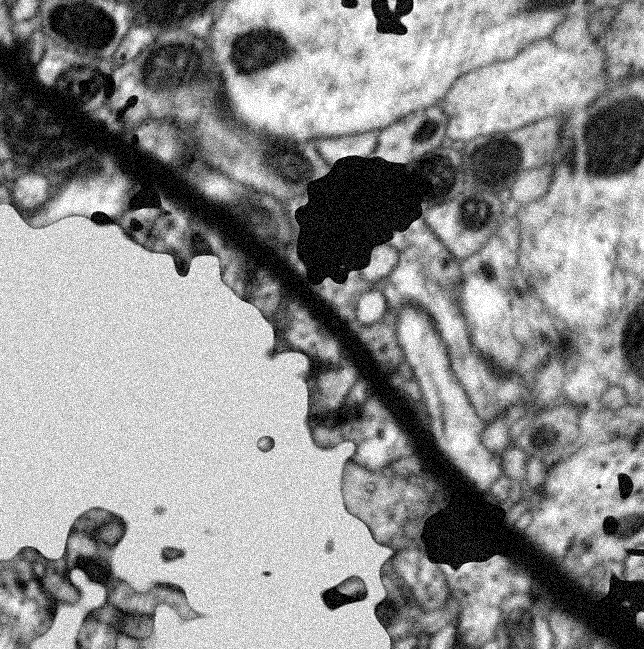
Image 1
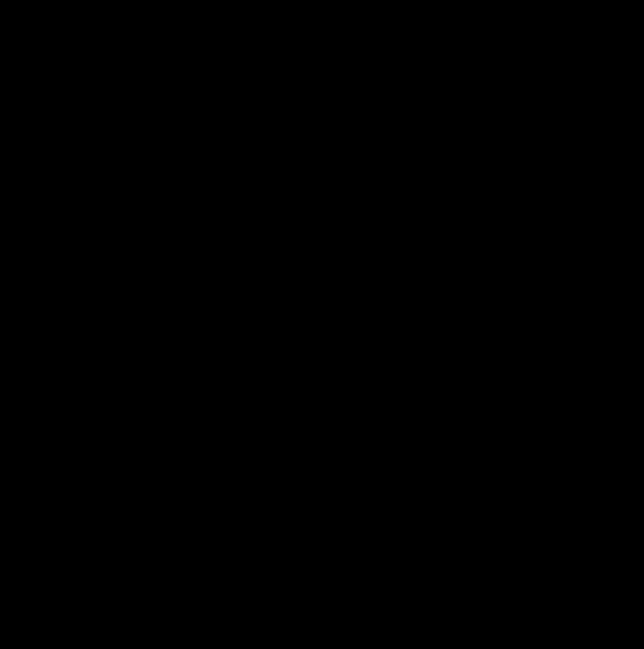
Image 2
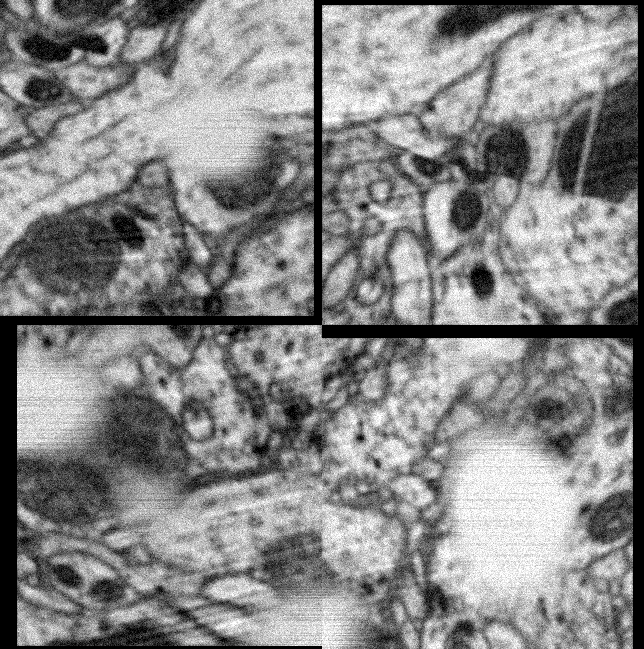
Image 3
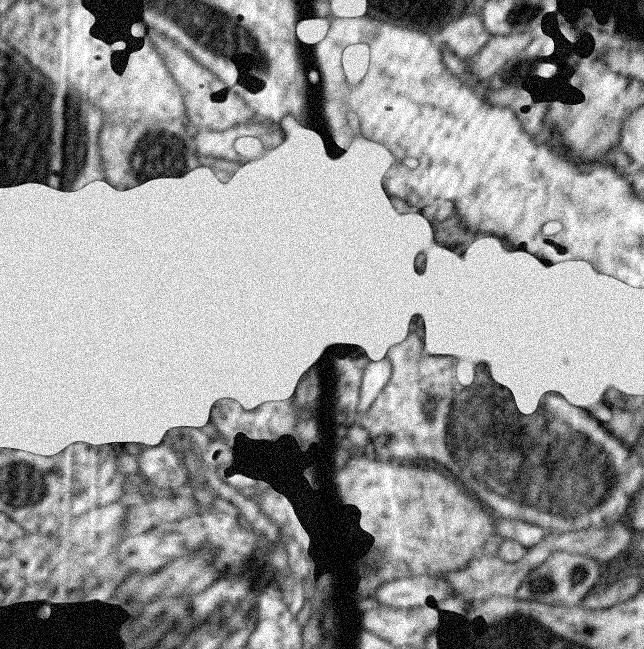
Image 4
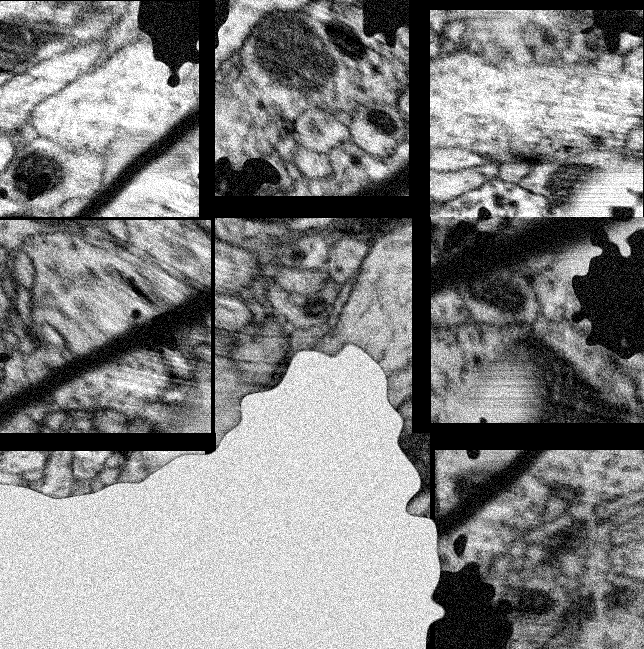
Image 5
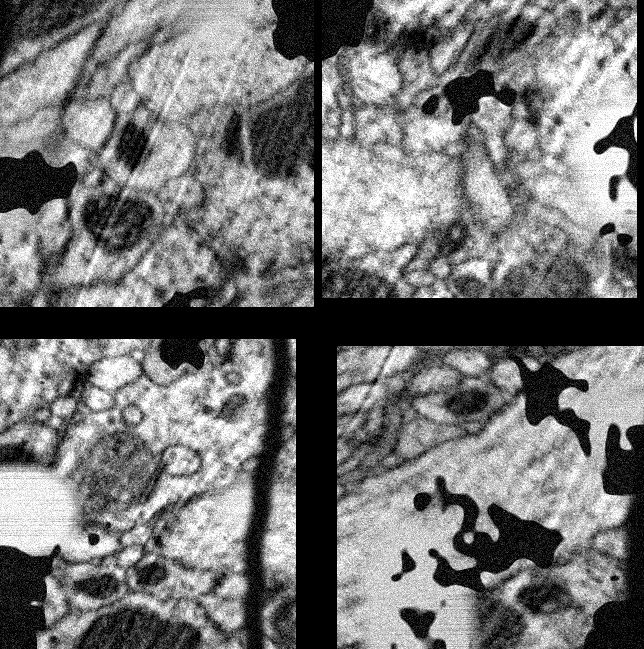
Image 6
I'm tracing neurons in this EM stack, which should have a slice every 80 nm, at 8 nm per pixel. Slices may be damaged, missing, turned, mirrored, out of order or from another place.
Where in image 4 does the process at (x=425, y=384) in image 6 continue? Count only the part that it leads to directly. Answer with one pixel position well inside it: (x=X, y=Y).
(x=499, y=51)

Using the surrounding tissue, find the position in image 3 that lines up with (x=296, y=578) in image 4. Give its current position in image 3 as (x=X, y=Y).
(x=411, y=609)

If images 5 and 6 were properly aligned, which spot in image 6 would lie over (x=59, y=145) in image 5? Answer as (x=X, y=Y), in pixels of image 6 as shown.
(x=153, y=110)

